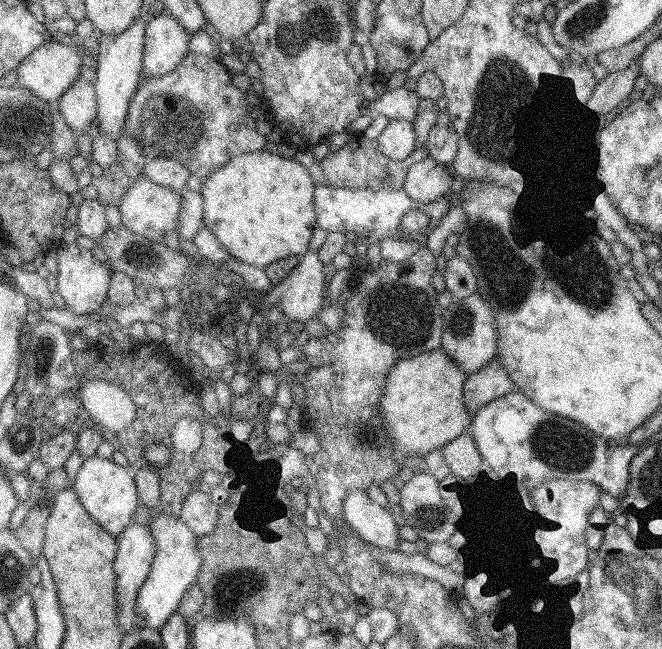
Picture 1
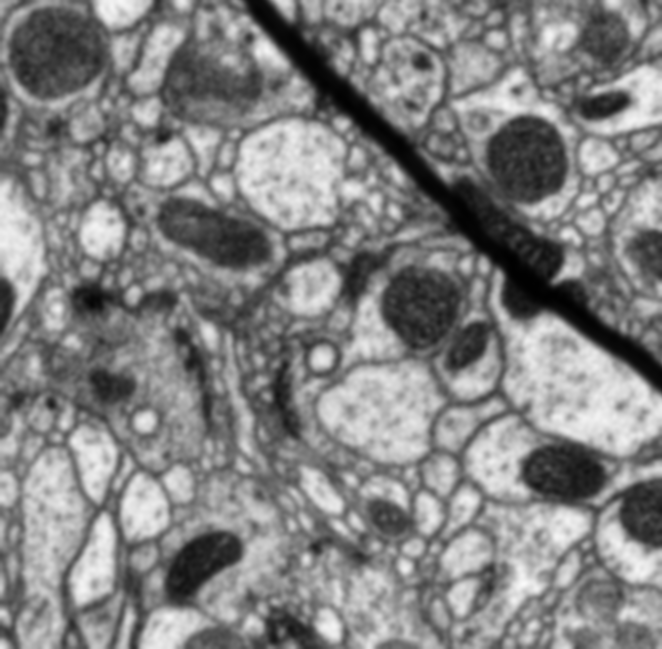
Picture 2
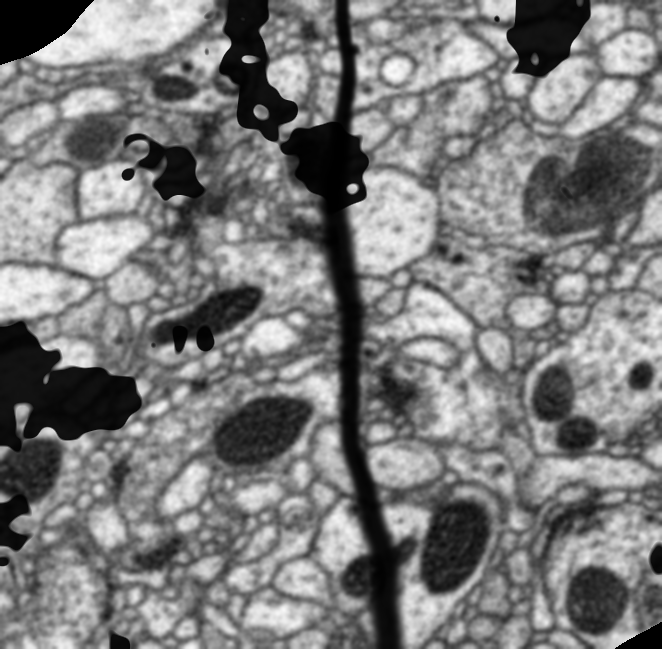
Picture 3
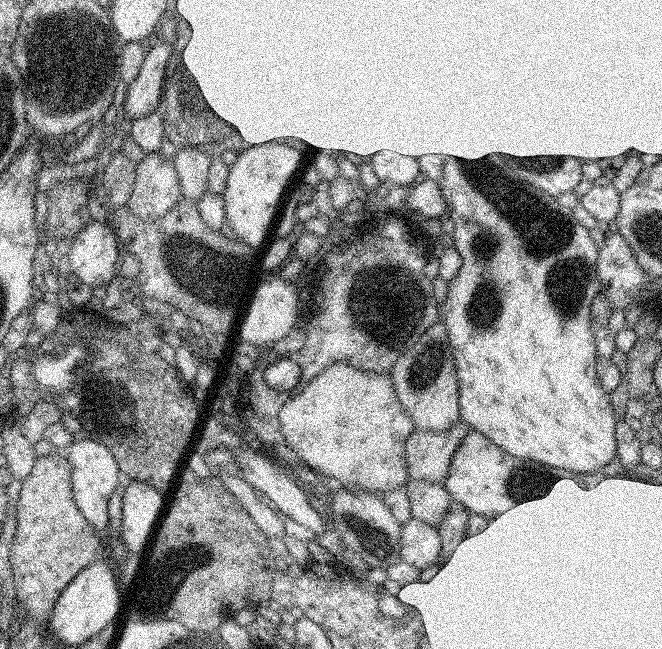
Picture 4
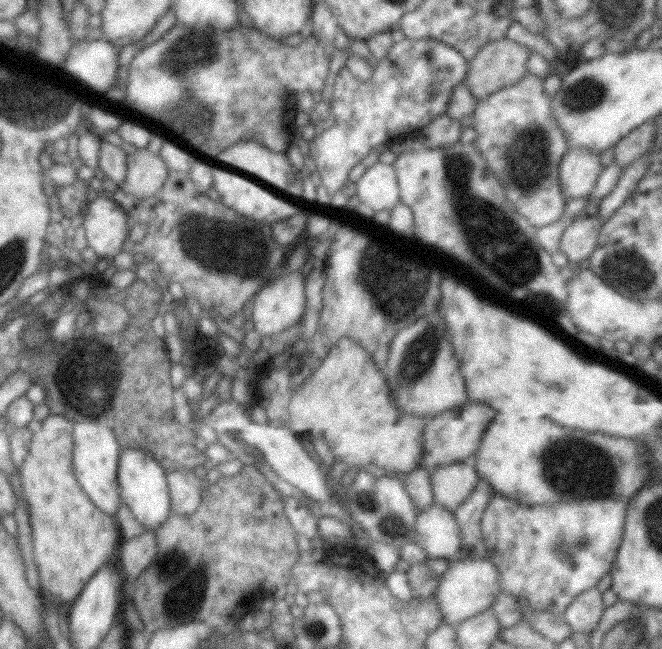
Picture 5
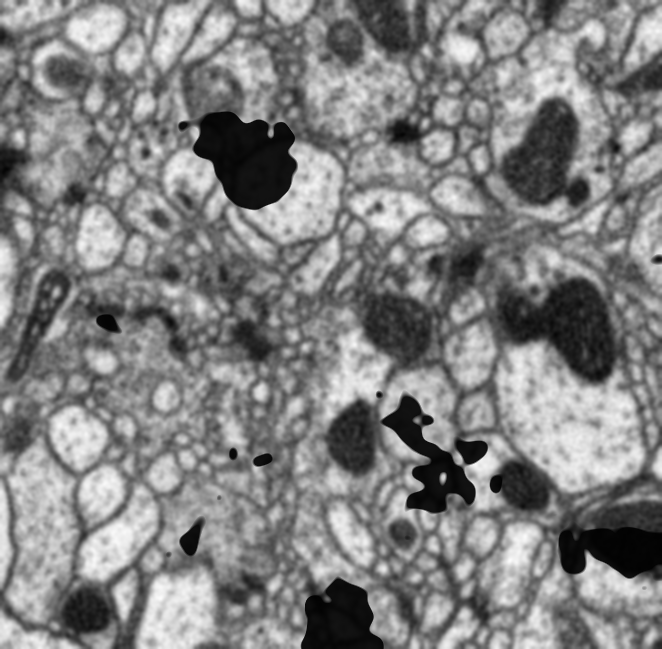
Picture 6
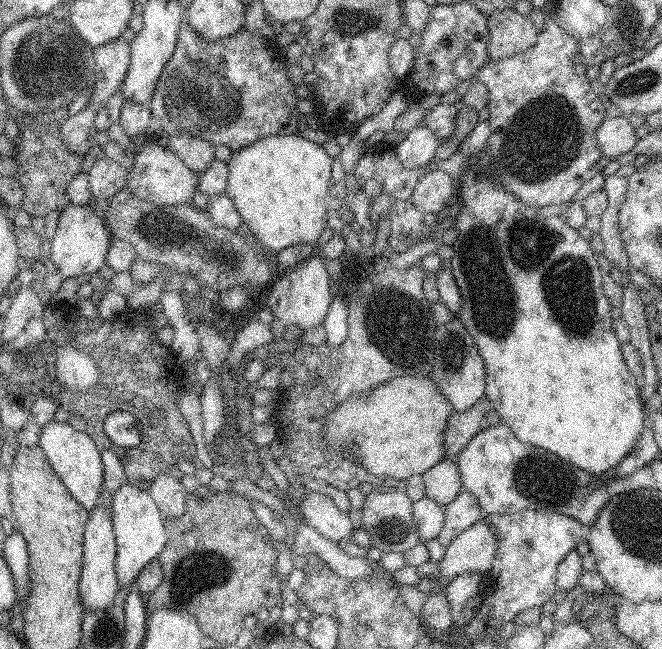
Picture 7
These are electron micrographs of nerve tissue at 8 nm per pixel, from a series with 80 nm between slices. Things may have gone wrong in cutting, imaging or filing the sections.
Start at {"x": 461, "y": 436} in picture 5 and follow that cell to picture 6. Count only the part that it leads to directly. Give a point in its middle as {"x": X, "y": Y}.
{"x": 478, "y": 411}

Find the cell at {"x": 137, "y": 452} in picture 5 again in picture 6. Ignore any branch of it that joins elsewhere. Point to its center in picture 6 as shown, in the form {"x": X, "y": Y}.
{"x": 105, "y": 553}

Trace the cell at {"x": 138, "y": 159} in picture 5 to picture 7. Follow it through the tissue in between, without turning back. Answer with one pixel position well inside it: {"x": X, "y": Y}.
{"x": 160, "y": 175}

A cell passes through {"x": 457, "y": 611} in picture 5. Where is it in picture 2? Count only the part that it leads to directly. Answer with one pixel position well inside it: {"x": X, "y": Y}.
{"x": 471, "y": 552}

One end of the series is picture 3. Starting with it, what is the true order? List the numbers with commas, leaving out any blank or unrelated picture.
3, 6, 1, 7, 2, 4, 5

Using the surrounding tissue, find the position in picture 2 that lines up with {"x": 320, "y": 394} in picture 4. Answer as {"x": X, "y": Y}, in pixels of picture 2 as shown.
{"x": 354, "y": 380}

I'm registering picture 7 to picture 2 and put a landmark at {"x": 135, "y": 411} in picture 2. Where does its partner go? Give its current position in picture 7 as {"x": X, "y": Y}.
{"x": 110, "y": 418}

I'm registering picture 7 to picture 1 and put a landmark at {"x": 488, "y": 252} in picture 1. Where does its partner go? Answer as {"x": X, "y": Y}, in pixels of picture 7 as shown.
{"x": 484, "y": 274}

